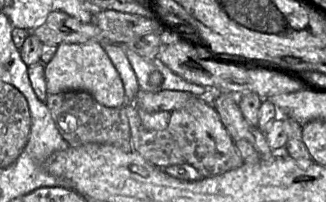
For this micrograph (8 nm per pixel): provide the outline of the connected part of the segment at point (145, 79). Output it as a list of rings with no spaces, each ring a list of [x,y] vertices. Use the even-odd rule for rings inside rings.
[[[128,46],[124,48],[137,76],[140,90],[148,92],[175,90],[190,92],[195,96],[200,96],[210,90],[216,90],[185,80],[166,66],[159,57],[145,58]]]

